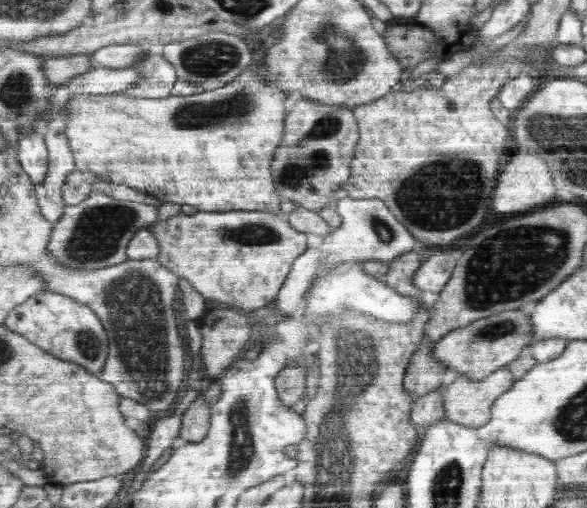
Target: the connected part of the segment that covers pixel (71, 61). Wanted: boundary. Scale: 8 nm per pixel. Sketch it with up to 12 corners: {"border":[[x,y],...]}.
{"border":[[90,55],[53,56],[43,62],[47,79],[71,82],[93,68]]}

